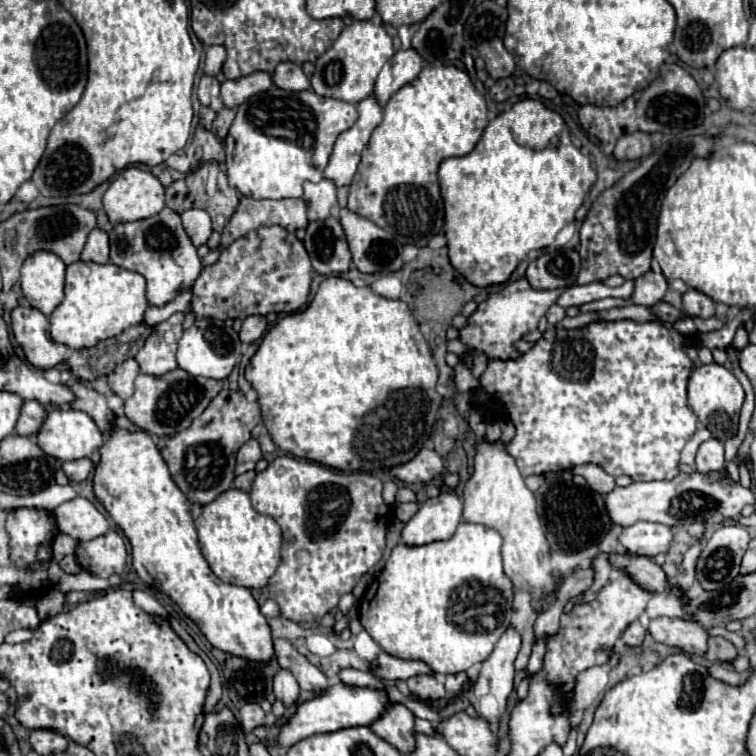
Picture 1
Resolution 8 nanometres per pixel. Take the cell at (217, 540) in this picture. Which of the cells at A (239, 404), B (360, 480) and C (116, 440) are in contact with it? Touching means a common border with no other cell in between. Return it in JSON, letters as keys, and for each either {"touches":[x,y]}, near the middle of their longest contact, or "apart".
{"A":{"touches":[218,496]},"B":{"touches":[281,534]},"C":{"touches":[210,567]}}

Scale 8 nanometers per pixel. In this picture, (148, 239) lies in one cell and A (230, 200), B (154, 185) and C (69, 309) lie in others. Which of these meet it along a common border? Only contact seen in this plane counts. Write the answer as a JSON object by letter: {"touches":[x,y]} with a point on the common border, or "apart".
{"A":{"touches":[172,209]},"B":{"touches":[141,218]},"C":{"touches":[134,272]}}

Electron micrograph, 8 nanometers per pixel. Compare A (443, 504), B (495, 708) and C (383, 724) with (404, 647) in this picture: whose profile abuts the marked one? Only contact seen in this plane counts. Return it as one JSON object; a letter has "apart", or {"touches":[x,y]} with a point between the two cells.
{"A":{"touches":[433,540]},"B":{"touches":[494,644]},"C":"apart"}

